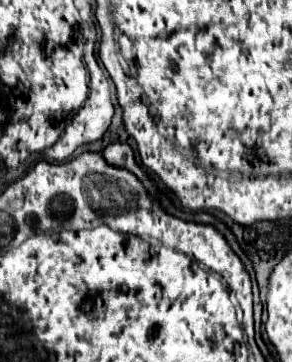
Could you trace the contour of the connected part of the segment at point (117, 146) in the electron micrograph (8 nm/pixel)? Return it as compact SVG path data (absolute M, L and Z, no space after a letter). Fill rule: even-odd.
M114 143L114 145L108 145L102 155L106 159L106 163L110 163L112 167L124 167L124 157L130 153L132 149L124 143Z

